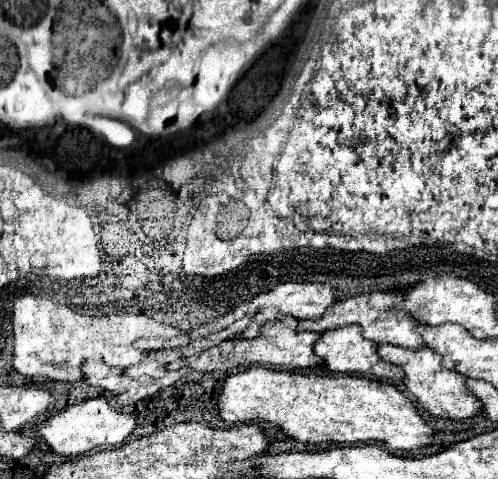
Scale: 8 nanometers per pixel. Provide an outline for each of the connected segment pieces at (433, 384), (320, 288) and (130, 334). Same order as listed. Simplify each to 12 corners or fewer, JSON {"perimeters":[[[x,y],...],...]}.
{"perimeters":[[[378,346],[406,390],[432,416],[480,414],[466,378],[430,348]],[[284,282],[196,328],[224,330],[244,316],[236,338],[256,338],[266,322],[320,318],[336,302],[316,282]],[[42,296],[12,308],[14,368],[80,382],[114,344],[184,334],[142,314],[82,316]]]}

